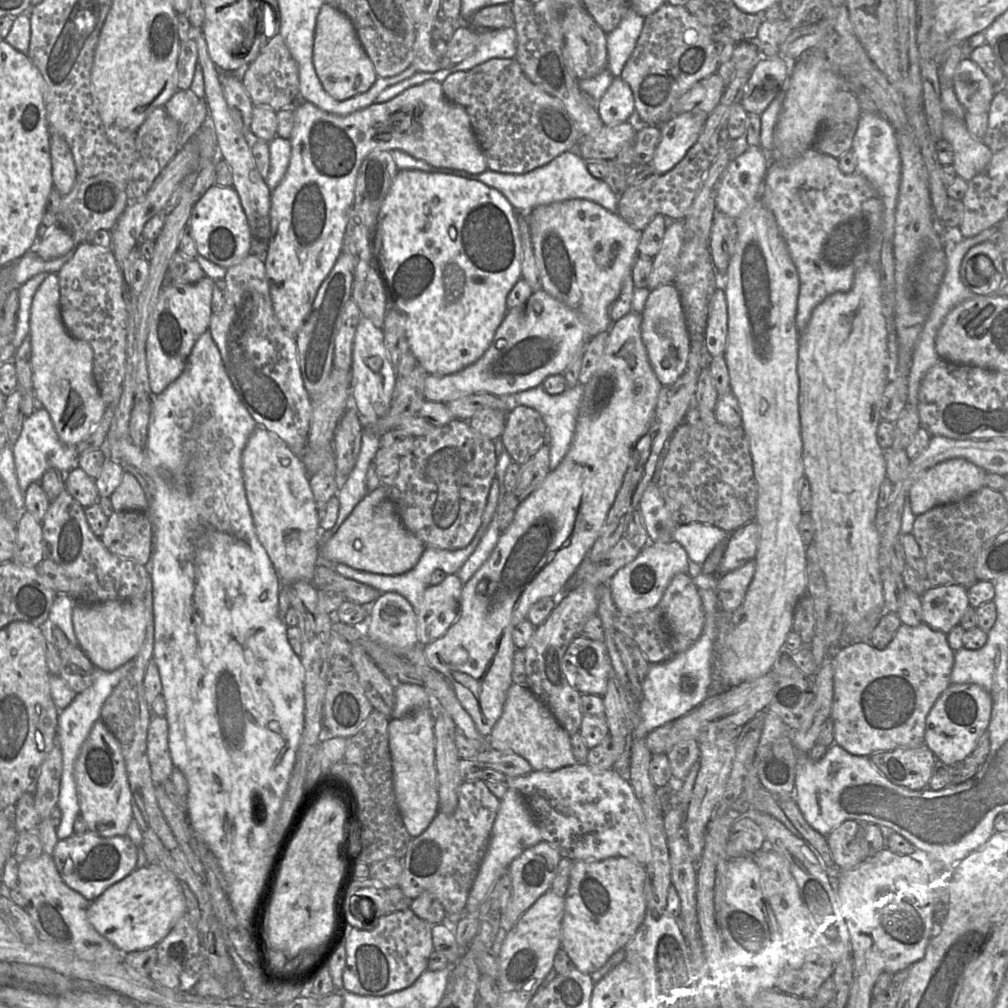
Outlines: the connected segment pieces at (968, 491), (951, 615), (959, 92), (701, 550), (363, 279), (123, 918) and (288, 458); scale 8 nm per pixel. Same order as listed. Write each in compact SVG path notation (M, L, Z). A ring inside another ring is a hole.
M952 458L926 470L912 485L909 492L911 509L919 516L937 505L963 500L985 486L987 472L964 458Z
M962 585L928 586L922 595L923 622L934 630L947 635L955 626L960 625L960 621L969 606L967 588Z
M962 59L951 81L957 99L969 113L989 111L997 87L971 59Z
M699 522L676 527L672 533L672 540L686 550L689 557L687 574L692 579L702 574L701 569L707 557L718 544L727 541L729 534L719 527Z
M361 263L353 270L351 298L362 316L383 330L386 313L386 294L383 283L370 263Z
M147 864L136 868L91 902L88 920L100 935L130 953L156 946L186 912L186 900L176 875L160 865Z
M256 427L242 452L242 473L247 501L257 537L265 548L279 577L278 612L284 620L290 608L285 589L297 581L311 582L321 561L322 531L317 503L310 487L309 475L298 455L281 439L272 439L269 431Z

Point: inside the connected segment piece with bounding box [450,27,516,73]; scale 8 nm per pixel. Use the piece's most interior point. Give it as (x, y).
(492, 43)

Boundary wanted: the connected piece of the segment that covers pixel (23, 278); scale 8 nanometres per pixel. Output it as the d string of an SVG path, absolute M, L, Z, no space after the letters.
M74 249L61 257L52 260L44 260L35 252L29 250L19 260L9 264L12 265L13 283L22 285L39 273L57 273L60 268L71 259L73 253Z

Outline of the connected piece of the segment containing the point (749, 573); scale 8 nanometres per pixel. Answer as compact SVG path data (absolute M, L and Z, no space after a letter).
M752 560L744 566L720 576L716 592L722 611L733 614L740 608L754 574L755 560Z

